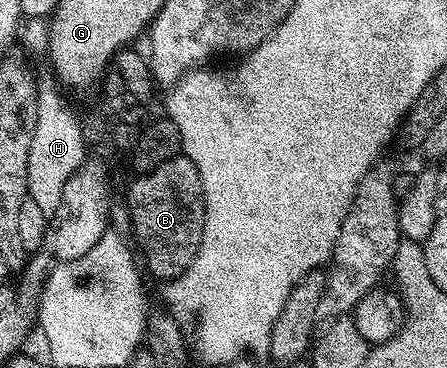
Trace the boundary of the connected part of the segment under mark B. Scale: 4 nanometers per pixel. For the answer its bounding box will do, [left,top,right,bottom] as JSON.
[125,156,205,278]

